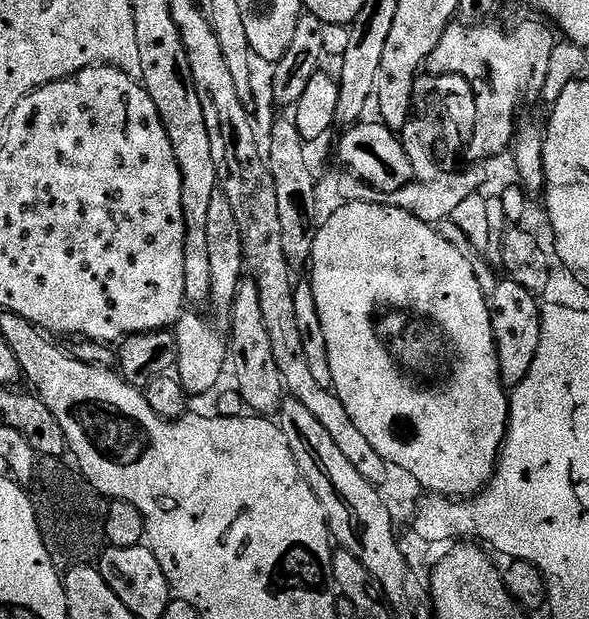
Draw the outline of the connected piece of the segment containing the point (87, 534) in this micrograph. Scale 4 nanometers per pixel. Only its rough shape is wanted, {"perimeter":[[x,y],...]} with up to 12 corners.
{"perimeter":[[60,458],[38,462],[31,498],[58,569],[106,546],[106,500]]}

